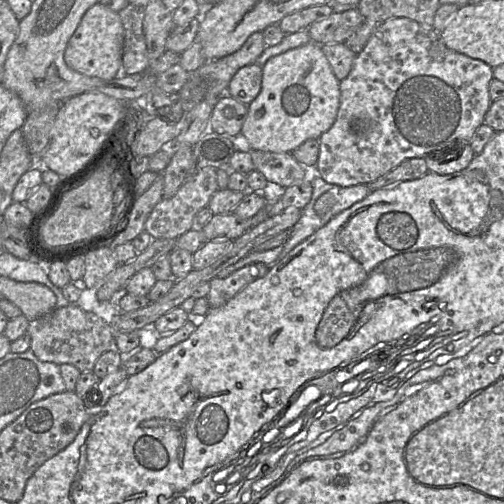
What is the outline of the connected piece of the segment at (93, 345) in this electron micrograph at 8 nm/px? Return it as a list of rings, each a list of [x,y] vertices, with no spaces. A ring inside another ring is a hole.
[[[76,304],[55,308],[29,321],[26,334],[30,337],[30,350],[40,361],[57,365],[71,364],[80,372],[91,372],[97,359],[110,351],[110,345],[116,337],[109,324]]]

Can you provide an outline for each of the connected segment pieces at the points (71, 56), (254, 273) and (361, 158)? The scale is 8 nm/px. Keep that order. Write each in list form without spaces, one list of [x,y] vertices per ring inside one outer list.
[[[100,4],[89,8],[69,39],[64,60],[75,72],[88,77],[112,80],[122,73],[124,29],[119,14]]]
[[[255,263],[235,271],[226,278],[213,278],[209,281],[210,291],[206,297],[210,310],[225,305],[247,285],[264,277],[268,270],[269,266],[263,263]]]
[[[408,18],[388,19],[375,29],[375,31],[372,33],[371,37],[369,38],[369,40],[368,40],[367,44],[365,45],[365,47],[363,48],[363,50],[359,54],[356,55],[356,58],[354,60],[354,63],[353,63],[353,66],[352,66],[352,69],[351,69],[349,75],[346,78],[344,78],[342,81],[340,81],[340,105],[339,105],[339,109],[338,109],[334,124],[332,125],[332,127],[328,131],[323,133],[319,137],[319,155],[318,155],[317,163],[315,165],[315,173],[320,175],[324,181],[326,181],[327,183],[330,183],[330,184],[341,186],[341,187],[351,187],[351,186],[356,186],[356,185],[361,185],[361,184],[369,184],[371,182],[374,182],[375,180],[377,180],[381,176],[387,174],[388,172],[392,171],[393,169],[398,167],[405,160],[409,160],[411,158],[425,158],[430,153],[434,153],[440,149],[442,149],[442,150],[447,149],[448,147],[450,147],[456,143],[470,144],[476,129],[481,124],[484,123],[485,115],[490,107],[491,102],[492,102],[492,100],[490,98],[490,93],[489,93],[489,85],[490,85],[491,80],[494,78],[493,77],[493,68],[479,59],[470,58],[468,56],[465,56],[463,54],[460,54],[458,52],[455,52],[455,51],[447,48],[441,38],[440,33],[441,32],[438,32],[434,29],[433,25],[432,26],[421,25],[420,23],[418,23],[414,20],[408,19]]]

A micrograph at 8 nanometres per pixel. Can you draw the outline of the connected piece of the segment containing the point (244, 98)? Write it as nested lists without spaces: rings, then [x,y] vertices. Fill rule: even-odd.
[[[250,64],[240,68],[232,77],[227,94],[238,102],[249,105],[260,93],[262,66]]]

